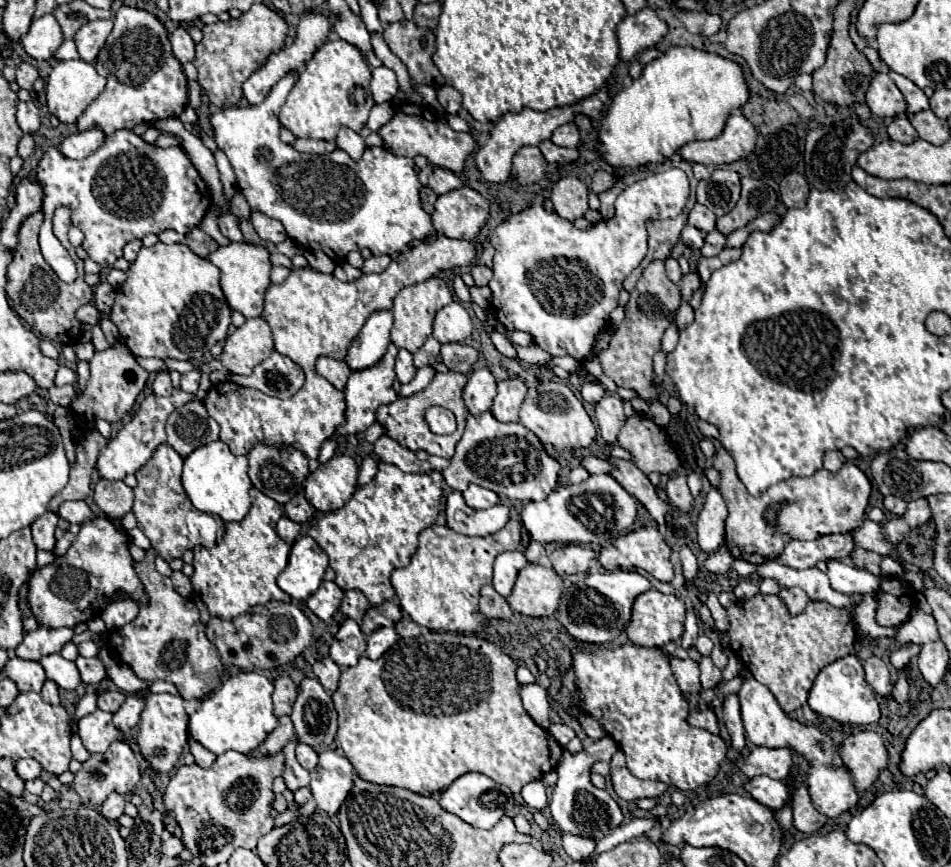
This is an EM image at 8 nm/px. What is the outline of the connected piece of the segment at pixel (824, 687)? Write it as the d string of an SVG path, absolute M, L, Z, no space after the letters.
M853 654L835 660L817 674L815 684L809 692L809 706L819 716L827 716L837 722L849 722L849 724L875 724L881 716L875 692L865 682L861 660Z

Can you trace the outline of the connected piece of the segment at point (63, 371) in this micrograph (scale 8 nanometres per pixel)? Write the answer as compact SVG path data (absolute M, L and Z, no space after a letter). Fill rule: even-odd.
M59 366L57 370L57 376L55 376L55 386L65 386L65 384L73 384L77 380L75 372L67 366Z

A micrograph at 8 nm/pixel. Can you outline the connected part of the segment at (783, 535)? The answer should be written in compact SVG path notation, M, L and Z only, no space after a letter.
M719 448L715 458L713 458L713 468L719 472L719 492L727 504L727 510L729 510L729 516L725 520L725 542L727 542L727 548L729 552L735 556L735 558L741 558L741 560L747 560L747 562L753 562L753 564L763 564L765 558L775 558L781 548L797 538L797 540L815 540L819 536L825 536L825 534L847 534L855 528L859 528L865 520L865 508L869 504L869 494L871 494L871 482L869 478L851 462L845 462L841 466L839 472L835 474L829 474L827 470L817 470L813 476L809 478L789 478L789 480L783 480L775 486L771 486L763 496L759 498L753 498L747 488L743 486L743 482L739 480L737 472L735 472L735 464L731 460L731 456L727 454L725 448Z

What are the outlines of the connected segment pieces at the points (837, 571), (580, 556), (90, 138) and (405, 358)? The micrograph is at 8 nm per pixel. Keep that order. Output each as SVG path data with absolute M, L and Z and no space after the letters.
M839 560L827 562L827 576L831 582L831 588L841 594L873 594L879 586L879 578L859 570L855 566L843 564Z
M569 544L563 548L555 548L551 554L553 570L559 576L569 576L569 574L583 574L589 570L589 562L595 558L595 552L591 548L579 546L579 544Z
M99 128L73 134L59 144L59 152L67 158L85 158L95 152L105 140L105 134Z
M399 350L397 362L395 362L395 372L397 372L397 380L401 384L407 384L413 380L415 366L413 366L413 356L407 350Z

